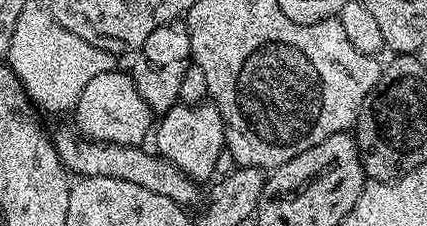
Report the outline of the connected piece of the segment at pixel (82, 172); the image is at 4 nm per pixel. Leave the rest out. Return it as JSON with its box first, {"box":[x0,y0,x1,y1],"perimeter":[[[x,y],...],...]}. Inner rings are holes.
{"box":[52,127,203,210],"perimeter":[[[72,127],[69,128],[54,131],[52,137],[59,158],[70,173],[78,172],[76,175],[81,178],[110,176],[119,178],[123,182],[135,182],[135,186],[143,186],[143,190],[155,190],[155,194],[163,194],[163,198],[171,198],[171,202],[189,210],[196,209],[202,203],[203,192],[197,189],[200,188],[198,181],[183,174],[179,166],[158,156],[156,151],[144,152],[146,149],[141,146],[123,146],[122,144],[107,144],[103,140],[86,140],[80,132]]]}

